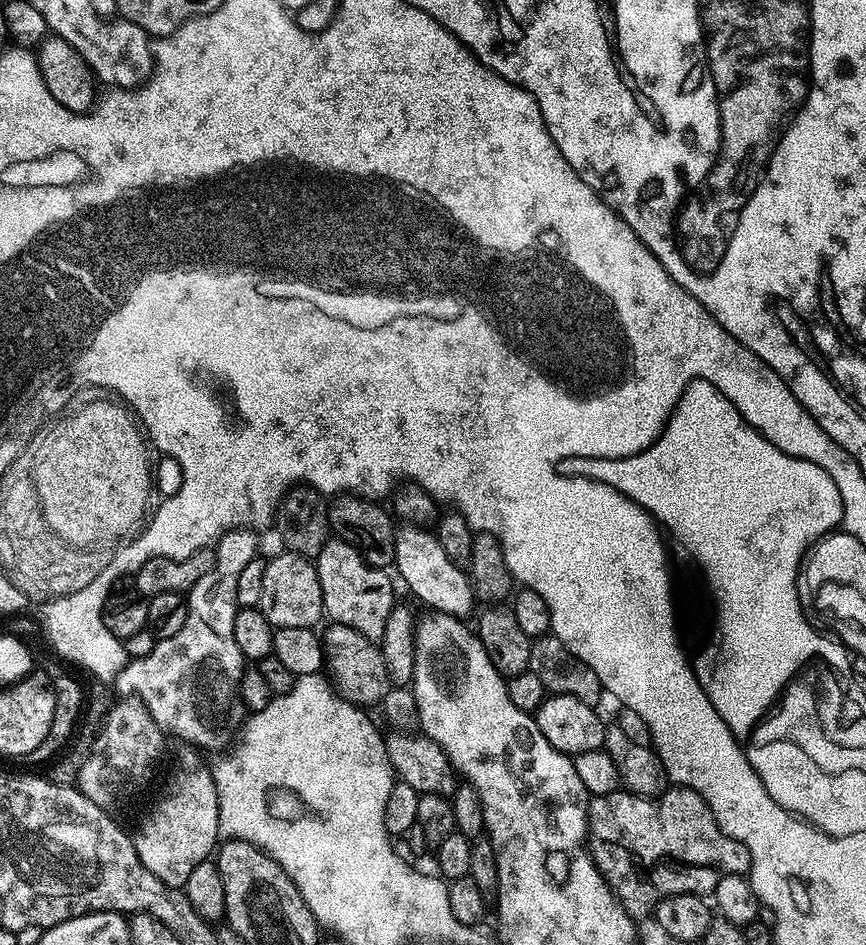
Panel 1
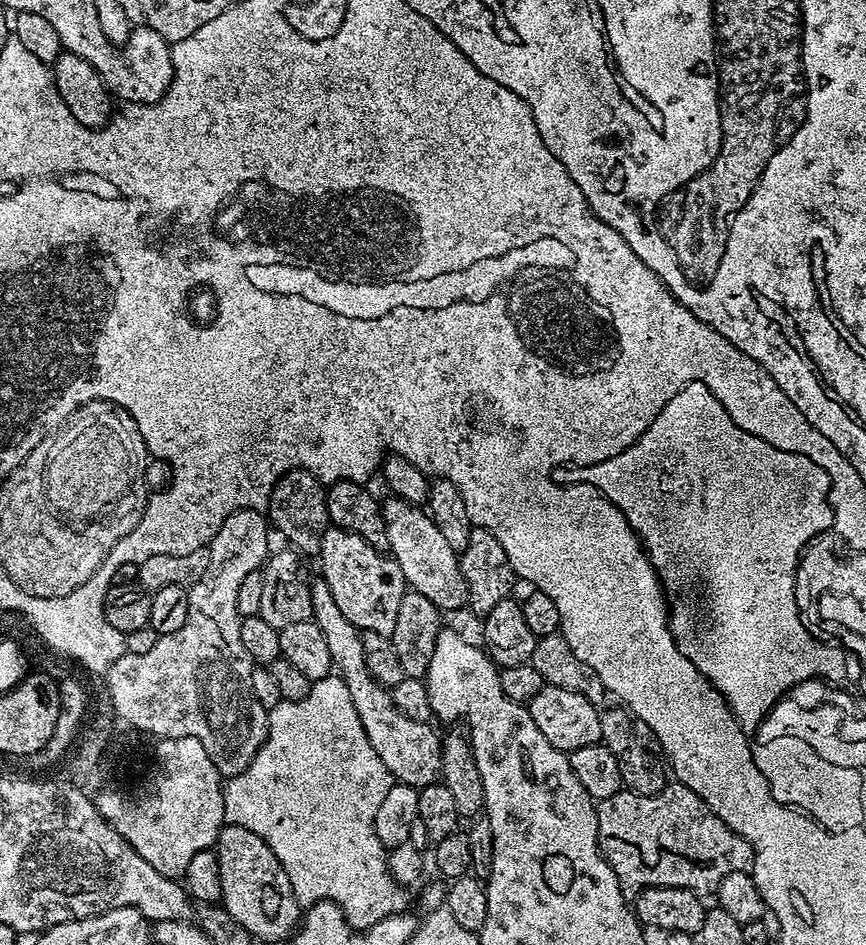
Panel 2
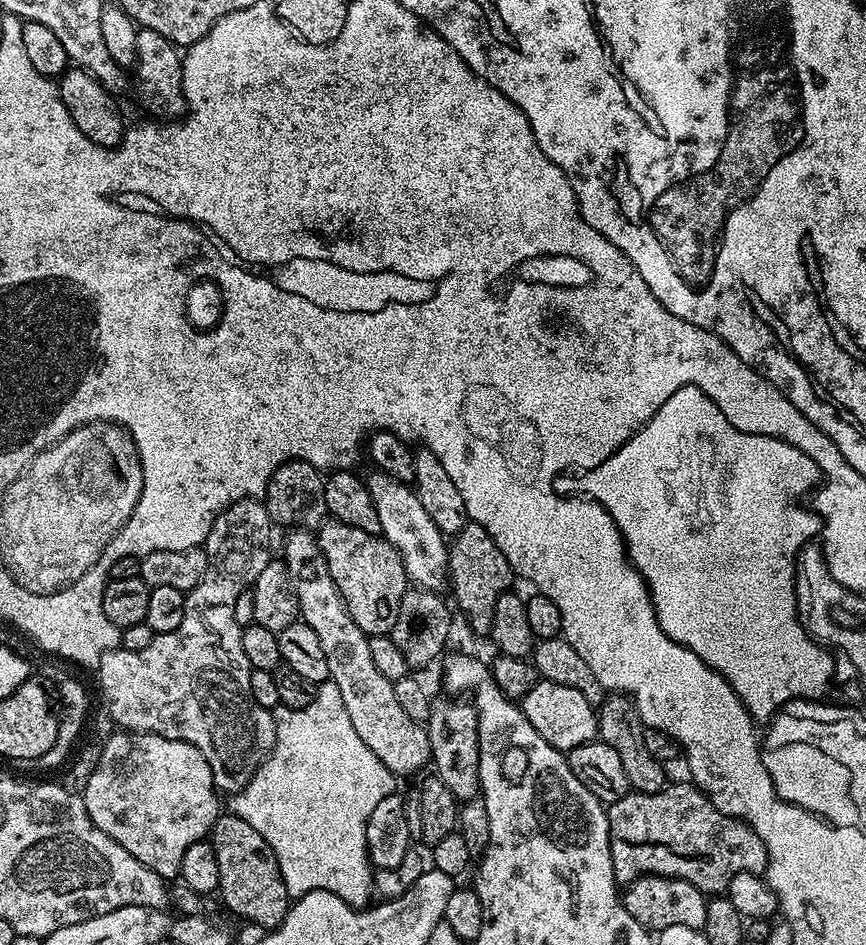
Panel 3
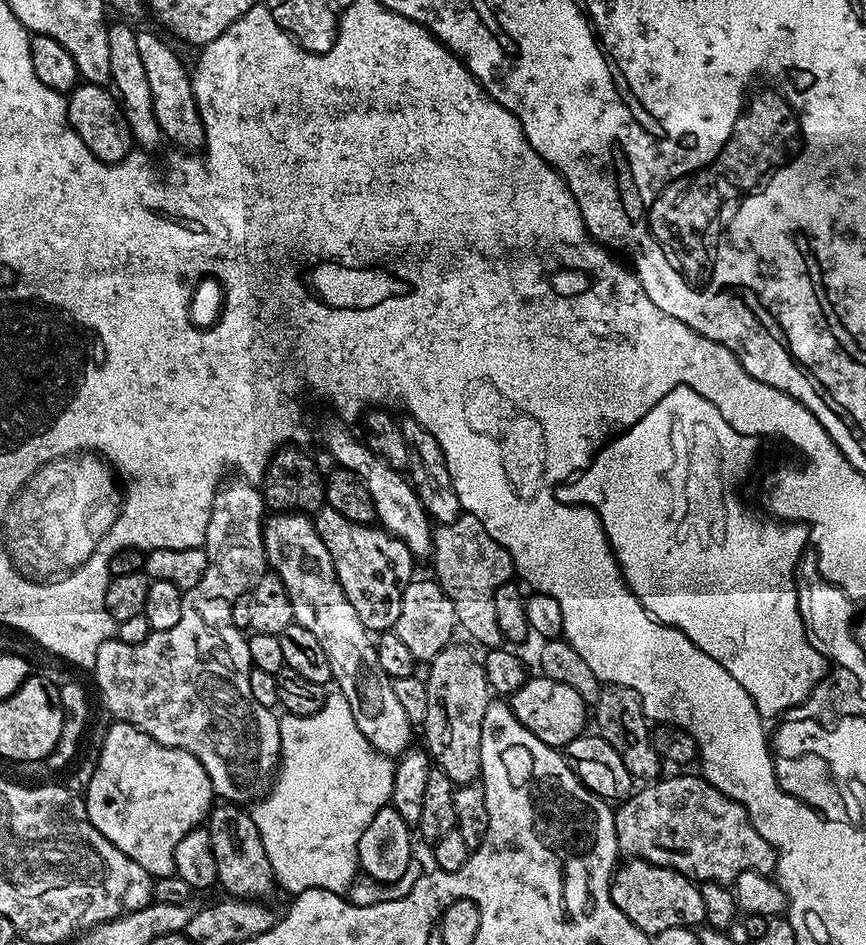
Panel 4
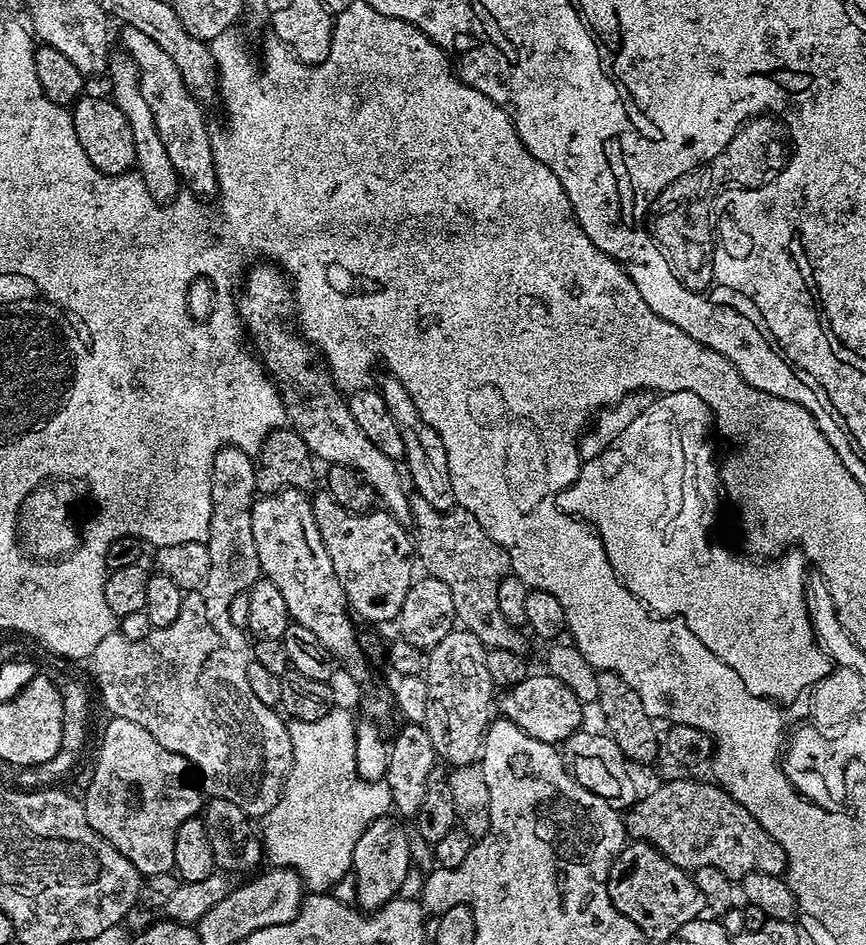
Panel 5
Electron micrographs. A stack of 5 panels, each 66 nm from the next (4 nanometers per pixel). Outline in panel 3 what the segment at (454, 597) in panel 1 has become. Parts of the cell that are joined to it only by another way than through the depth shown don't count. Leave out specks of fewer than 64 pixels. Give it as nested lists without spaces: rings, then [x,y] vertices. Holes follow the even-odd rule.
[[[372,470],[366,476],[370,494],[374,498],[374,506],[378,506],[378,522],[380,535],[388,540],[398,550],[404,563],[404,569],[409,581],[417,588],[428,588],[432,592],[440,592],[449,583],[448,550],[446,537],[434,526],[430,514],[422,502],[418,502],[415,487],[405,481],[395,480],[388,472]]]

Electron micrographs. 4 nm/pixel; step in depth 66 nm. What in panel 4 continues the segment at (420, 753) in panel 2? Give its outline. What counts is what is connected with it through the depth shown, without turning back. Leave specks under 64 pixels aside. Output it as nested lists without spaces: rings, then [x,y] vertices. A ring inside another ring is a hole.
[[[277,512],[269,515],[264,521],[264,555],[267,567],[279,578],[282,586],[286,586],[286,594],[290,594],[293,621],[306,626],[306,630],[310,630],[310,634],[318,638],[330,662],[335,687],[344,695],[346,702],[350,702],[350,714],[354,714],[358,730],[362,730],[366,742],[370,742],[374,751],[389,758],[399,758],[406,749],[413,747],[414,725],[410,718],[406,718],[402,705],[398,703],[398,697],[394,695],[391,678],[386,674],[386,670],[382,670],[382,666],[378,666],[373,637],[368,629],[362,626],[362,618],[358,618],[354,606],[350,606],[350,598],[346,598],[336,577],[334,562],[330,562],[330,550],[326,550],[322,538],[318,538],[315,523],[307,515],[298,512]]]

